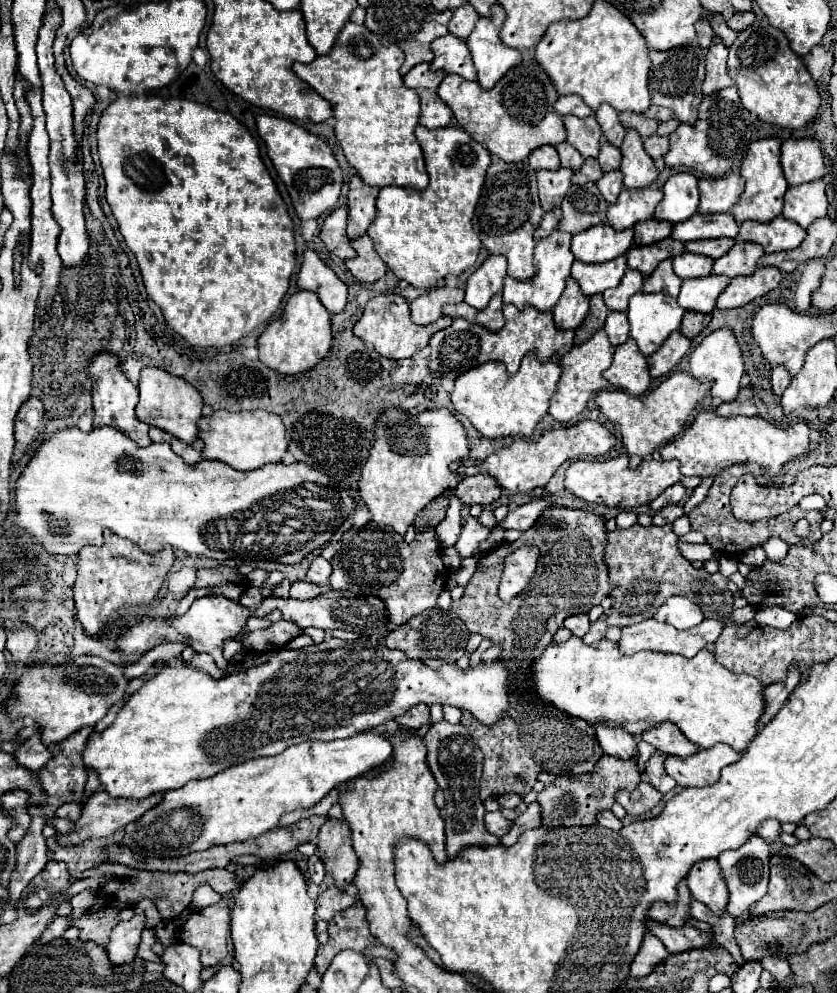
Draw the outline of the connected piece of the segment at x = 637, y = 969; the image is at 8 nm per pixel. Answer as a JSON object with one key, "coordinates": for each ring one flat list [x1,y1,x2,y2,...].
{"coordinates":[[647,933,645,939,641,941,641,951,637,953,637,957,633,959,629,967,629,975,633,977,649,975,667,955,669,951,665,949,665,945,653,933]]}

